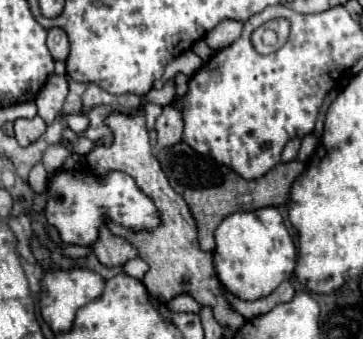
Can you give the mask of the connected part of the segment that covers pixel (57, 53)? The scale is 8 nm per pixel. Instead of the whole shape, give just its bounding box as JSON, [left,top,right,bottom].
[47,27,69,61]

